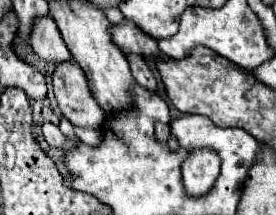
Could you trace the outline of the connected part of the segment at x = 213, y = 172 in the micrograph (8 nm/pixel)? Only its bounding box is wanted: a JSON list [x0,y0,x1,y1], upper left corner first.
[182,148,220,196]

